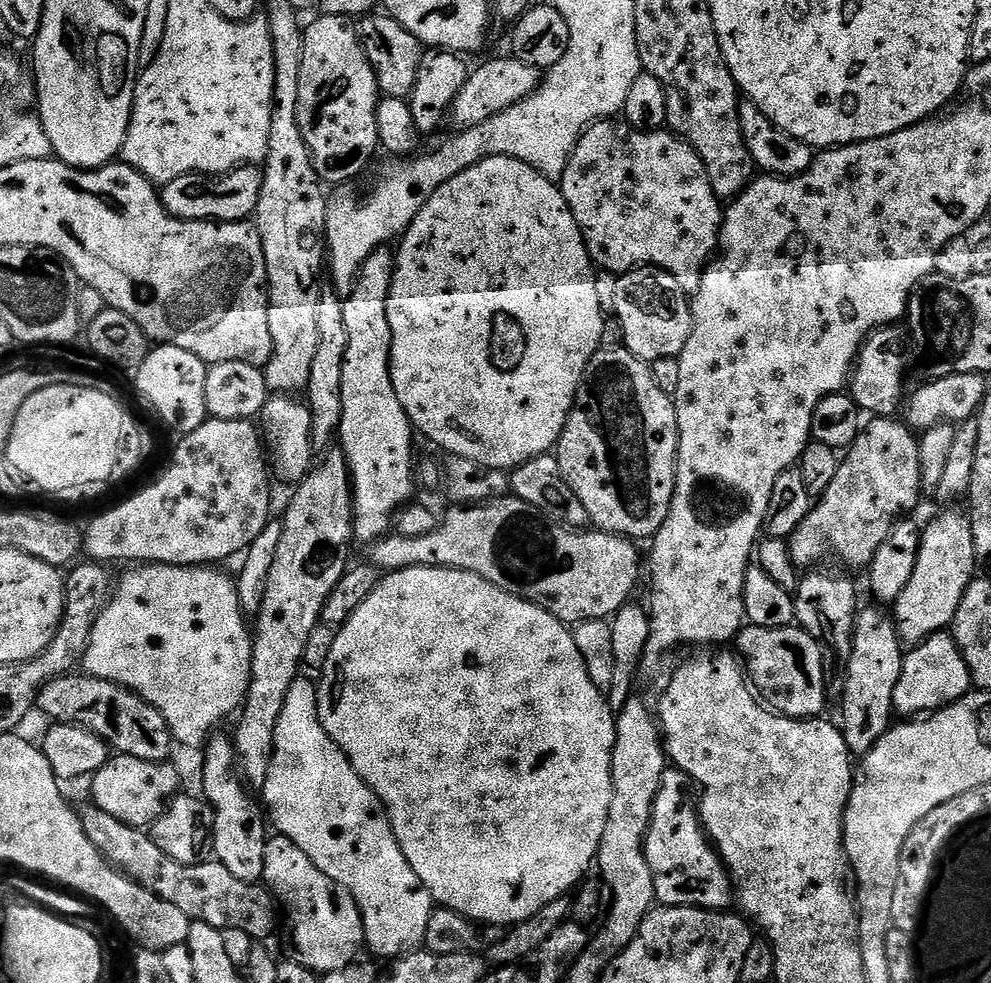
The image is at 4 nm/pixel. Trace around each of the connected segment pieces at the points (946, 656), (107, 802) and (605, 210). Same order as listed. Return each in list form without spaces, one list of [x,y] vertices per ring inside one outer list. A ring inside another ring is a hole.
[[[947,631],[935,632],[905,655],[898,686],[894,686],[892,711],[900,718],[920,718],[961,700],[973,688],[972,675],[954,637]]]
[[[123,754],[113,755],[106,766],[91,777],[92,800],[97,808],[106,810],[118,822],[126,822],[131,828],[151,829],[170,801],[181,791],[180,772],[172,762],[143,760]],[[180,788],[180,789],[179,789]]]
[[[611,119],[601,120],[595,124],[591,124],[580,135],[580,140],[570,154],[570,162],[566,166],[562,178],[558,181],[559,190],[566,198],[570,210],[582,230],[592,263],[597,269],[605,268],[608,272],[616,272],[615,274],[631,272],[634,268],[645,266],[661,268],[663,272],[668,272],[672,275],[674,282],[678,282],[678,286],[682,286],[684,292],[695,294],[704,277],[704,270],[713,259],[720,242],[722,201],[719,196],[714,194],[714,186],[710,182],[710,174],[706,174],[706,166],[702,162],[702,158],[698,158],[698,154],[690,147],[688,141],[684,137],[676,135],[675,132],[671,130],[643,132],[623,122],[612,123],[616,122],[613,122]]]

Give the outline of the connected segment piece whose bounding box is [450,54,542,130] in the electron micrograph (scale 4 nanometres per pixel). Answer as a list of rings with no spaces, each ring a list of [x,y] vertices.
[[[504,54],[497,60],[488,60],[477,68],[473,67],[462,90],[456,92],[450,109],[453,129],[463,130],[470,126],[478,126],[486,122],[486,118],[494,118],[494,114],[502,114],[502,110],[510,110],[510,106],[534,94],[540,86],[541,79],[541,69],[526,66],[526,62],[518,62],[510,54]]]

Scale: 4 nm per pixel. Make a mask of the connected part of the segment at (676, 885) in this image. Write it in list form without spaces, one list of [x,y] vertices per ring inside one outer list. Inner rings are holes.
[[[675,766],[669,767],[654,802],[648,837],[644,840],[644,853],[654,878],[656,899],[670,908],[724,910],[729,907],[728,903],[733,903],[734,888],[720,853],[700,823],[694,800],[688,797],[688,784],[689,776]]]

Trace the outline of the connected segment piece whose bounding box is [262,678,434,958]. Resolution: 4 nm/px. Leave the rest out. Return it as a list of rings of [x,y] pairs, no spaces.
[[[298,678],[292,683],[290,694],[286,694],[286,706],[282,706],[282,718],[278,718],[276,752],[262,789],[263,803],[270,809],[274,828],[276,823],[275,831],[290,838],[290,842],[294,842],[294,846],[298,846],[298,850],[302,850],[302,854],[306,854],[326,878],[352,895],[362,918],[366,948],[376,956],[399,958],[423,945],[426,922],[430,922],[434,907],[432,895],[422,886],[418,874],[414,874],[414,866],[406,862],[406,854],[402,854],[398,838],[394,838],[384,803],[370,786],[366,786],[366,782],[362,782],[358,770],[350,766],[334,738],[326,734],[318,714],[317,685],[304,679]]]

